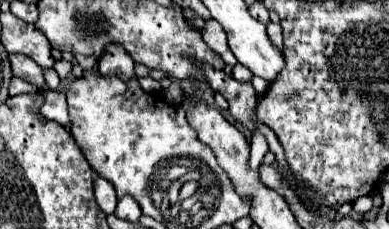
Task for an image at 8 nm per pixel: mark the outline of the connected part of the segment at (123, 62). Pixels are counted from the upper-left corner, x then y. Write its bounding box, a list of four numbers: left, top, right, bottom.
[98,45,134,81]

